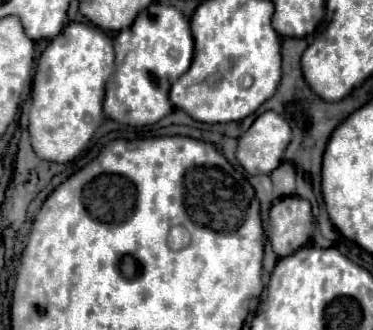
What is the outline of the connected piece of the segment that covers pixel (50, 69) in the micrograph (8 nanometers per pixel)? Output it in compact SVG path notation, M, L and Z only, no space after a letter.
M69 23L43 51L33 77L29 135L35 153L45 161L73 161L91 141L103 119L105 83L113 73L111 37L87 23Z

